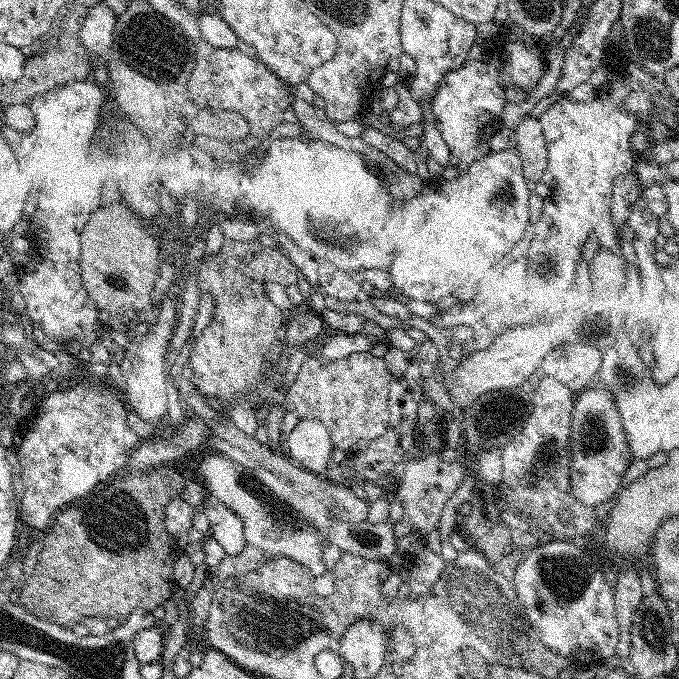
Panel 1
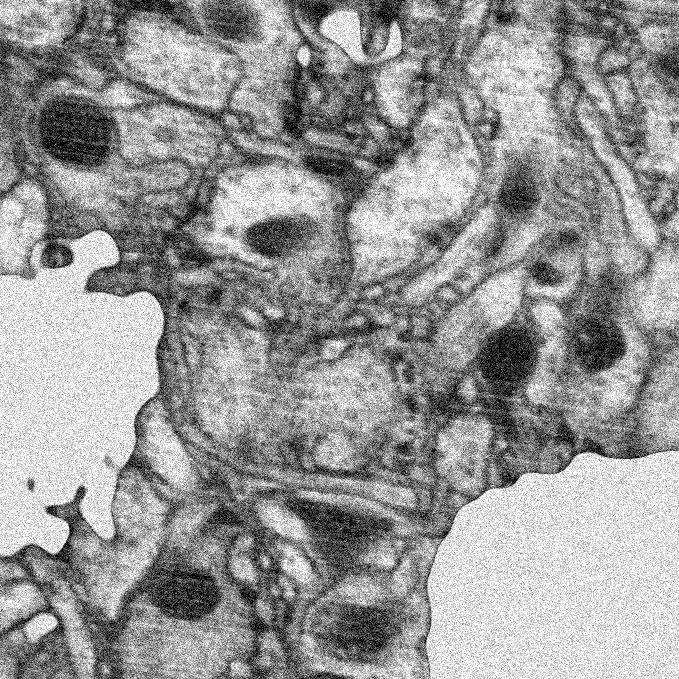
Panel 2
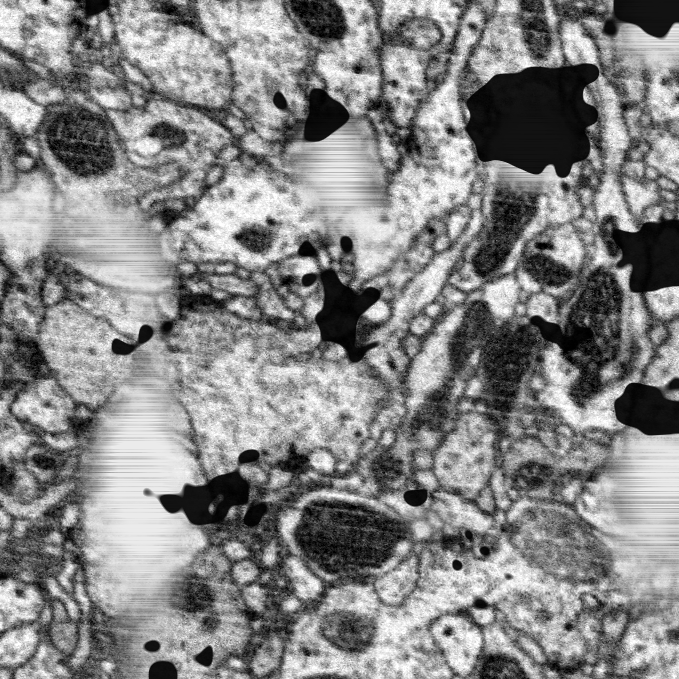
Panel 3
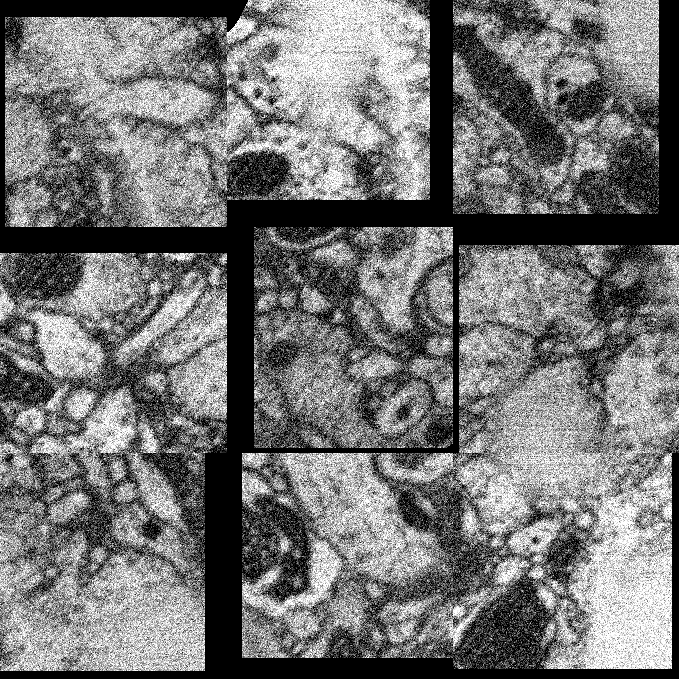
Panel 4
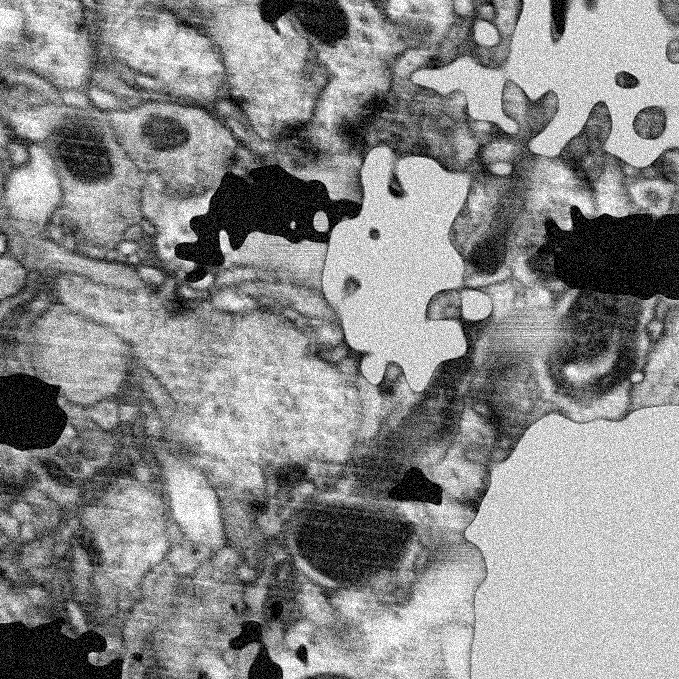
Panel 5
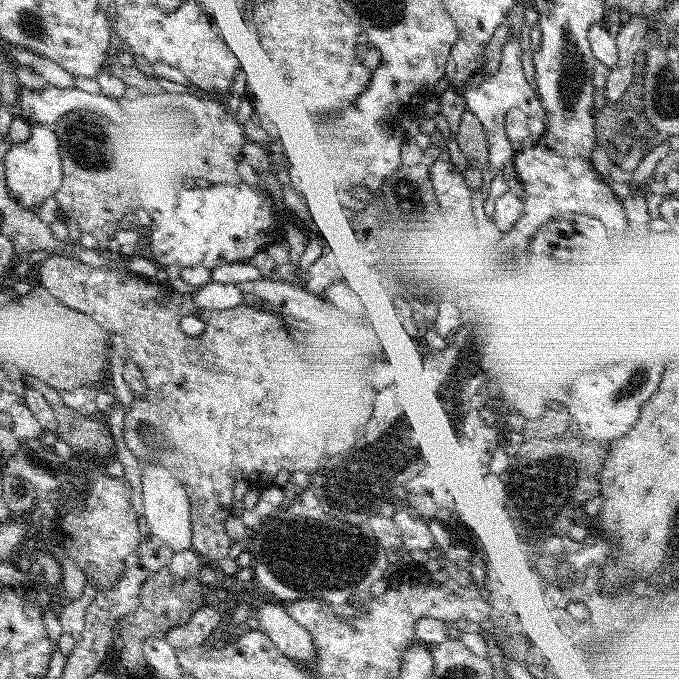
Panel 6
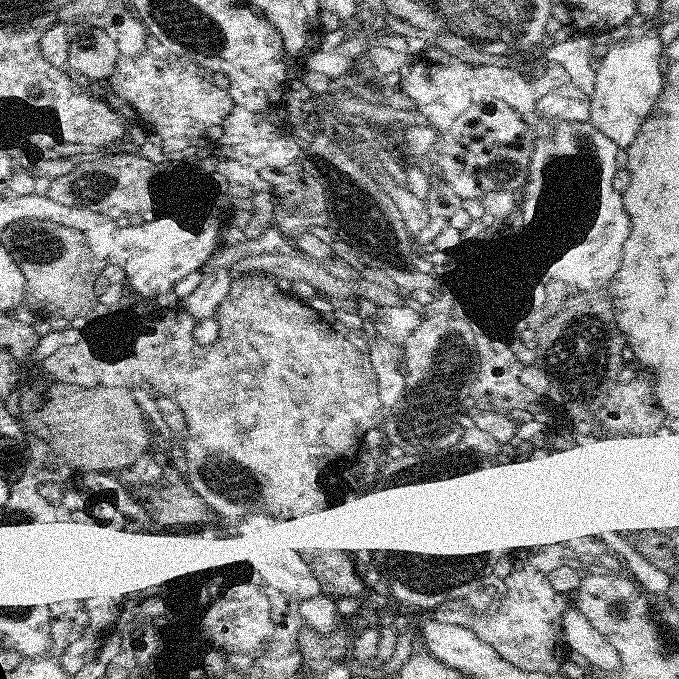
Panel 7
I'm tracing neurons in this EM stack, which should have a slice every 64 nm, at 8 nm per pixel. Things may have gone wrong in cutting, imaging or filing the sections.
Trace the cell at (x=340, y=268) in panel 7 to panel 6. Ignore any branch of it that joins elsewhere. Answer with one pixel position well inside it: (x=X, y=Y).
(x=236, y=273)

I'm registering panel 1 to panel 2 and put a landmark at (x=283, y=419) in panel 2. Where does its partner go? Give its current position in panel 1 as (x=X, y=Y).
(x=268, y=397)

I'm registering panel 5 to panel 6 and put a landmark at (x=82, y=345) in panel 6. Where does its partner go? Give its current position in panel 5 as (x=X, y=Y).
(x=99, y=358)

